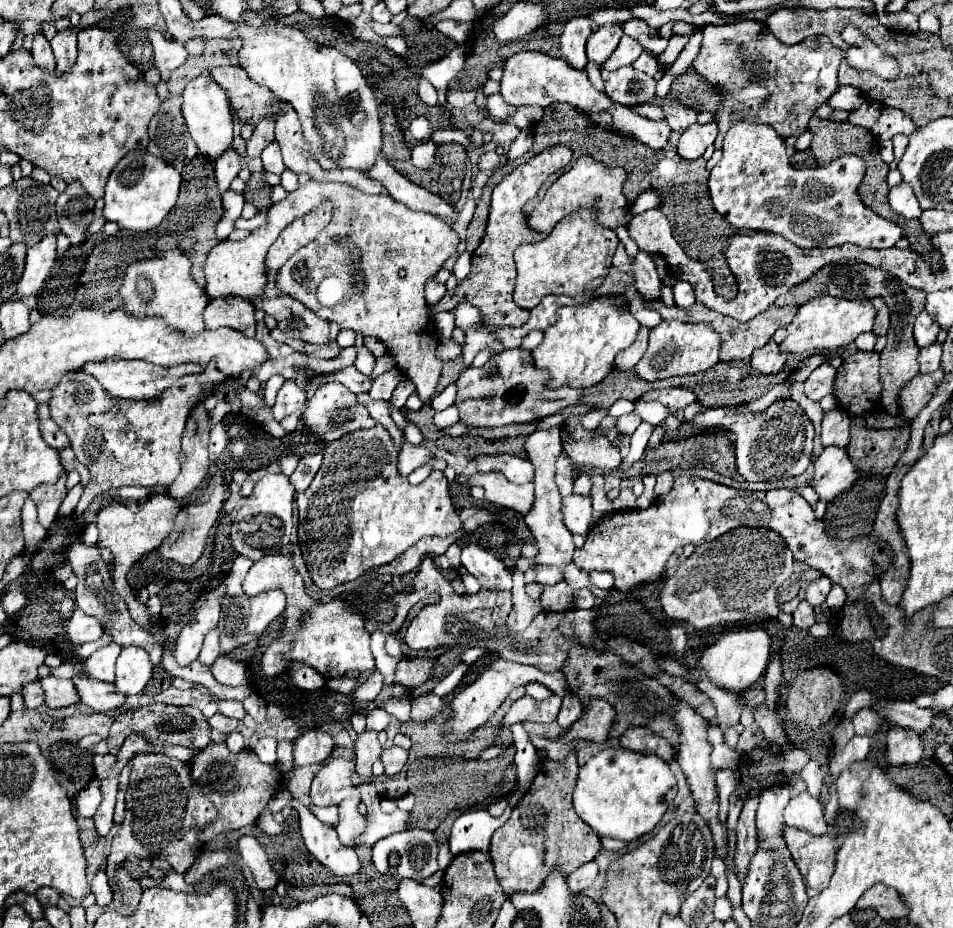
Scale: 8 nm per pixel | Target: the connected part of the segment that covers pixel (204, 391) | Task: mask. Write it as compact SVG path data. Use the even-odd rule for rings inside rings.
M208 363L202 373L178 379L178 385L170 387L170 393L160 395L158 399L138 401L114 399L100 387L94 377L88 377L78 371L66 373L58 387L52 389L50 415L68 435L76 459L90 471L90 481L84 487L82 499L76 507L76 515L82 515L84 507L88 507L96 495L112 487L138 485L148 489L168 489L180 473L178 453L190 411L194 409L194 405L210 397L216 387L228 381L228 378L229 376L214 367L214 363ZM78 387L88 387L90 393L80 399L74 399L78 395Z

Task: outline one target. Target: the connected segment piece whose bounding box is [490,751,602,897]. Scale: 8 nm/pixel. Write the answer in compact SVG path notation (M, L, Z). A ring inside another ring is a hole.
M574 751L568 753L566 761L552 761L544 757L532 787L518 801L506 823L494 832L490 856L506 897L512 897L514 893L534 893L538 887L542 887L556 865L560 867L558 871L570 875L580 865L592 861L602 849L600 835L590 829L572 807L572 791L576 785L578 767L580 765Z

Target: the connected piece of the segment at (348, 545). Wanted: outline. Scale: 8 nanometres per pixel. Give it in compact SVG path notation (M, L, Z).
M376 425L366 431L354 431L336 443L326 445L324 461L310 487L296 495L300 511L298 539L308 573L318 589L332 589L336 585L358 579L366 569L380 567L410 549L424 535L448 537L460 531L462 523L452 505L450 483L442 471L432 471L420 485L410 485L398 473L398 449L390 433Z

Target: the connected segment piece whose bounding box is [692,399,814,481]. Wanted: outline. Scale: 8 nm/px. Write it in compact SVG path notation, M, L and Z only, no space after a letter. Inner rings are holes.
M792 399L772 403L766 413L736 413L732 407L708 409L694 417L694 425L722 425L736 435L736 467L746 481L778 481L802 475L812 461L814 425Z

